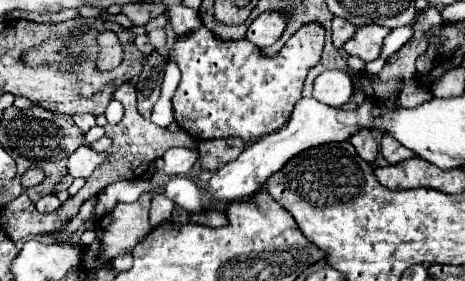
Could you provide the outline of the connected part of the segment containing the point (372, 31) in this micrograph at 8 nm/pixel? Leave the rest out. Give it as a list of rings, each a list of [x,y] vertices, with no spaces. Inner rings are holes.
[[[379,25],[359,27],[355,31],[355,35],[343,45],[343,49],[347,51],[347,55],[357,55],[357,57],[361,57],[365,61],[373,61],[373,59],[379,57],[381,43],[383,43],[387,33],[389,33],[389,29],[379,27]]]

